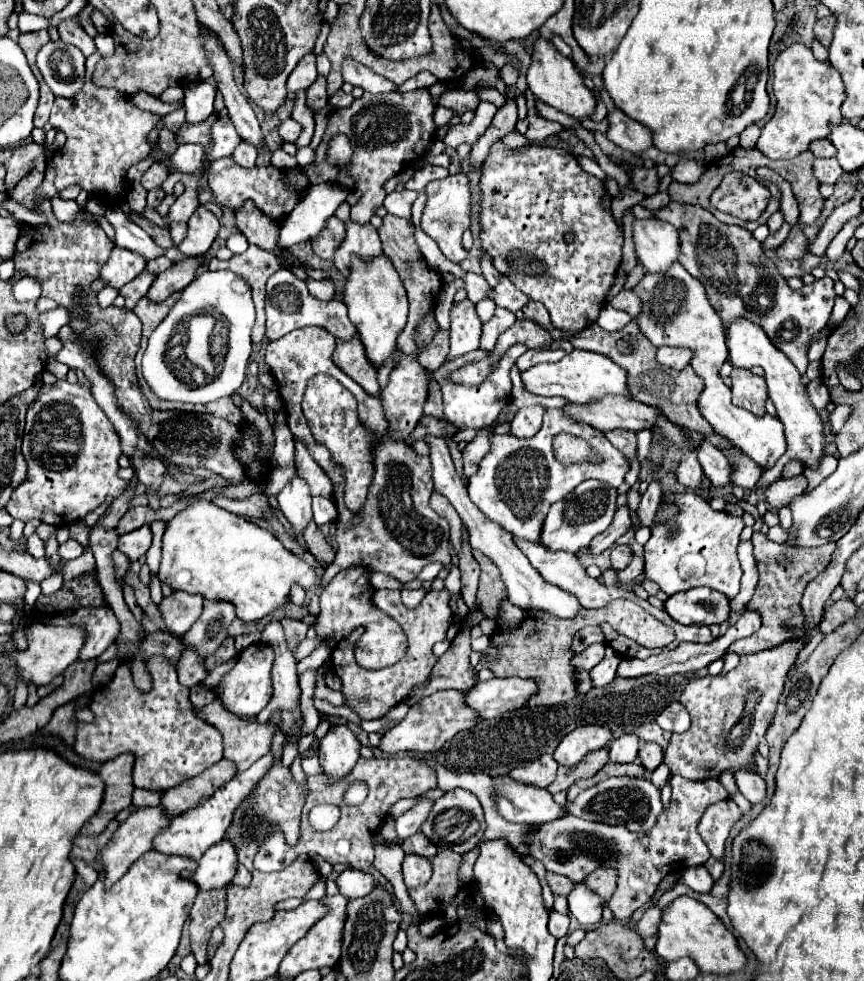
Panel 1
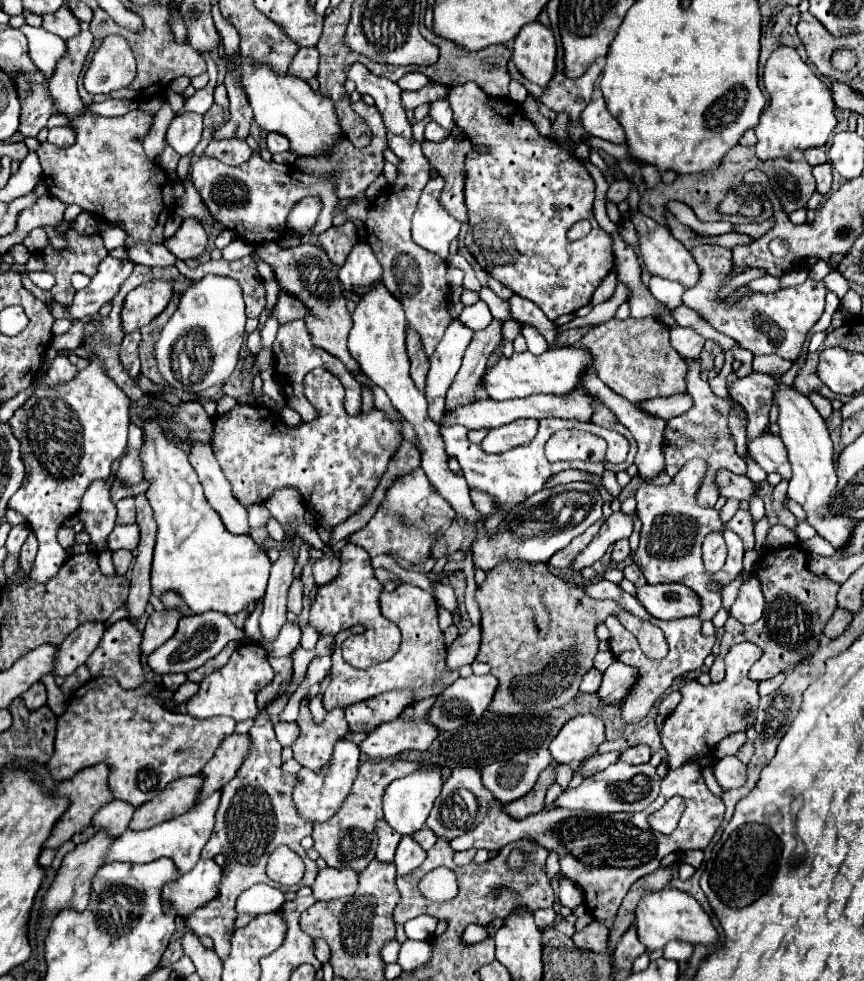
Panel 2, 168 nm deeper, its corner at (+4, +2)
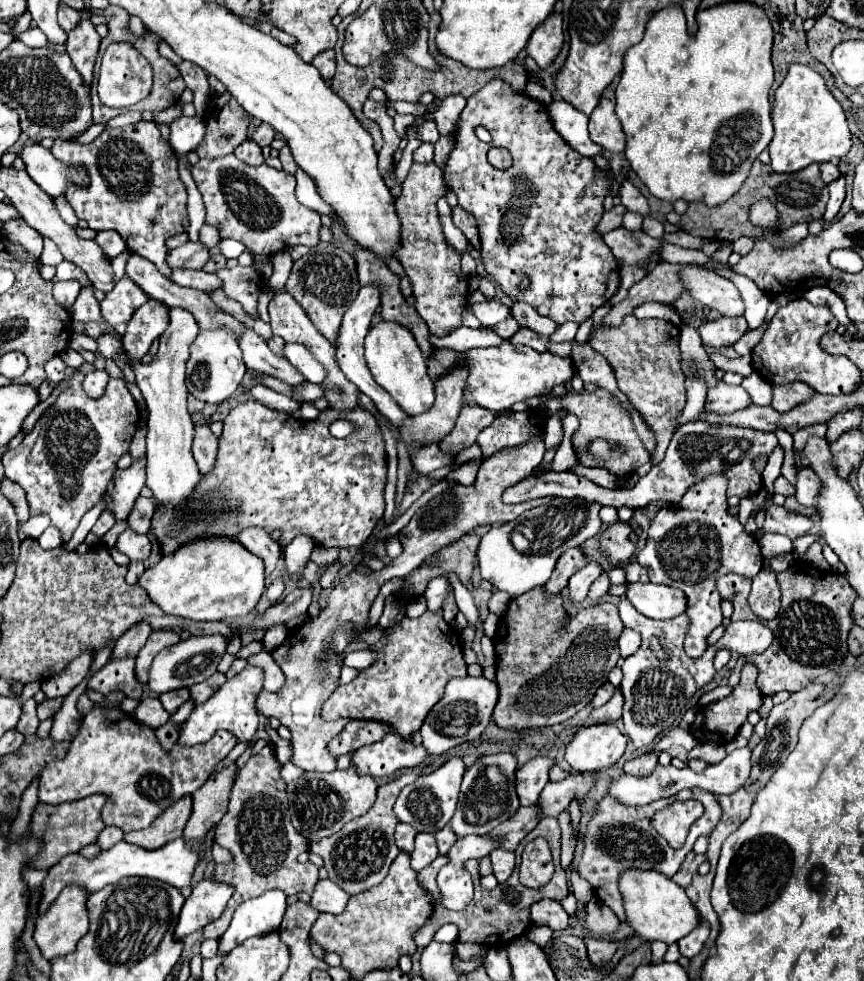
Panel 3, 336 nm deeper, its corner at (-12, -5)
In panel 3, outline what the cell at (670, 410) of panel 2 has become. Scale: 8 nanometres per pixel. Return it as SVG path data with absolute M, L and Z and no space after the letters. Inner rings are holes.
M720 380L716 386L708 388L706 410L712 410L716 414L730 414L750 404L752 404L752 398L742 386L730 386Z

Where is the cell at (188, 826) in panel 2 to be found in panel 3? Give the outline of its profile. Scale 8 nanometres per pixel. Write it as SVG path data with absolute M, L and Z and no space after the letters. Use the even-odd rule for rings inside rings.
M180 838L180 840L174 840L174 842L158 848L158 850L144 850L144 848L134 846L134 844L118 842L118 844L112 846L112 850L102 850L94 860L86 860L80 854L68 854L56 866L52 866L48 870L48 876L44 878L44 884L40 888L42 890L42 898L38 902L38 914L44 914L46 908L56 900L56 896L60 894L60 890L64 886L68 886L68 884L82 886L82 890L88 892L88 896L94 894L96 890L104 888L106 884L116 884L118 880L128 878L128 876L162 880L162 882L168 882L174 888L188 886L190 880L192 880L192 872L194 872L196 864L198 864L198 858L200 858L202 848L204 848L204 840L186 844Z

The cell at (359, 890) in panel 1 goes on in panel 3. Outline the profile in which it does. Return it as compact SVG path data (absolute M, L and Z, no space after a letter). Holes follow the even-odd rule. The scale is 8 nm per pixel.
M318 880L312 896L310 896L310 906L316 908L318 912L330 912L330 914L340 914L348 902L350 894L346 894L338 884L332 880Z

